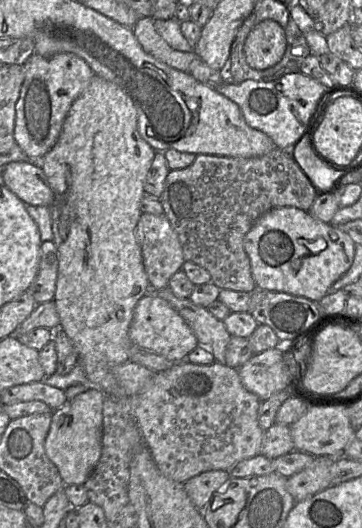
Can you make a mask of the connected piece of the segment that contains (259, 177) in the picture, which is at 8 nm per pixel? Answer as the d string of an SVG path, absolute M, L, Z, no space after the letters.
M275 148L274 150L265 155L252 158L196 154L196 159L190 166L184 169L169 171L165 180L165 187L163 193L160 196L159 200L163 206L164 215L168 218L171 226L178 234L184 258L186 261L191 261L206 269L211 275L211 282L215 284L219 289L252 292L256 288L256 283L252 276L250 259L244 250L245 235L251 229L255 221L267 211L278 207L296 207L304 211L309 211L317 195L318 190L313 186L309 178L306 176L298 163L292 157L290 150Z

